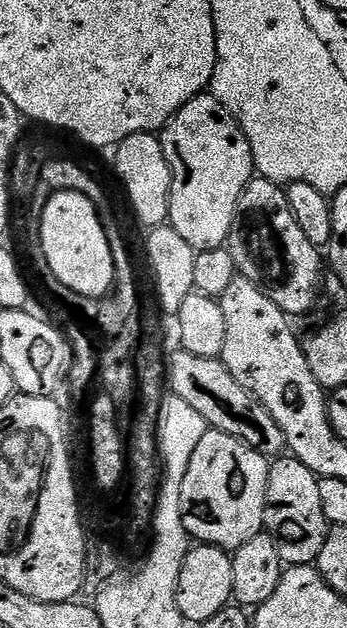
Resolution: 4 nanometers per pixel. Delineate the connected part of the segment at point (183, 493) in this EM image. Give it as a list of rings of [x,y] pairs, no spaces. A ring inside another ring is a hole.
[[[207,429],[200,444],[196,444],[196,450],[192,452],[192,460],[180,488],[180,508],[184,508],[182,523],[184,528],[188,528],[191,539],[198,544],[219,546],[221,550],[233,552],[248,544],[252,536],[263,533],[269,471],[268,459],[246,442],[233,438],[223,430]]]

